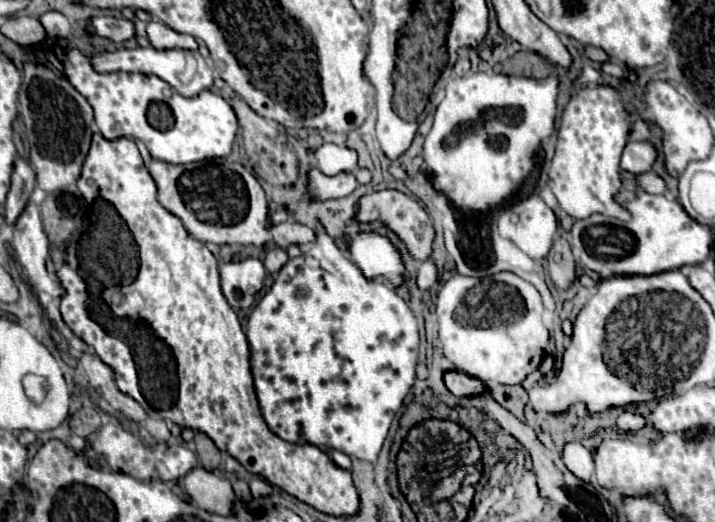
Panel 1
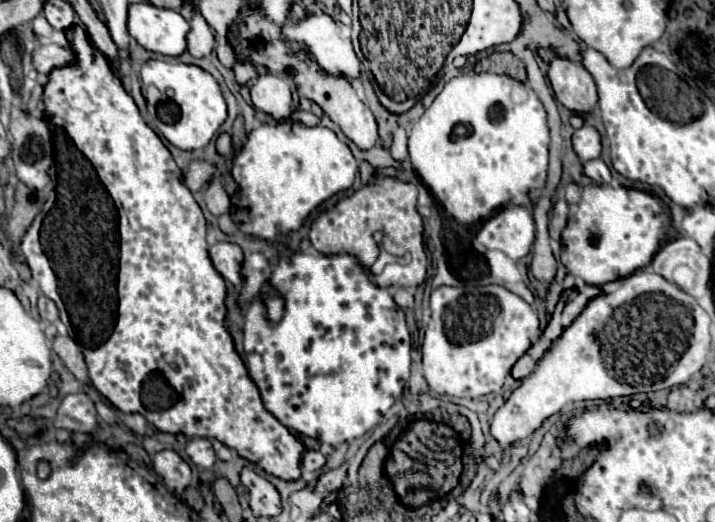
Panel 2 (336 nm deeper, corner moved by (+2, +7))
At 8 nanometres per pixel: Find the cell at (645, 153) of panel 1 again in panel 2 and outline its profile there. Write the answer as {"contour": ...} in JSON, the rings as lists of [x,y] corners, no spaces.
{"contour":[[[581,127],[573,133],[573,149],[581,161],[591,161],[601,157],[601,135],[595,127]]]}

